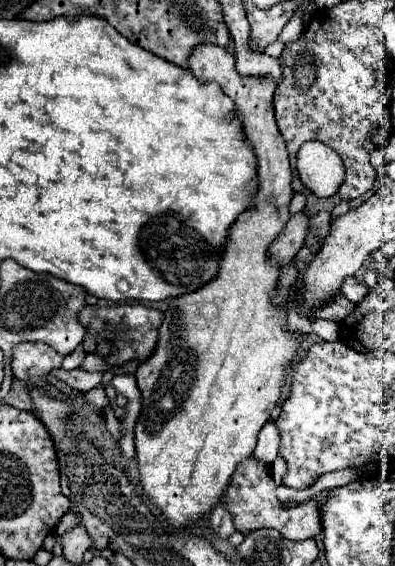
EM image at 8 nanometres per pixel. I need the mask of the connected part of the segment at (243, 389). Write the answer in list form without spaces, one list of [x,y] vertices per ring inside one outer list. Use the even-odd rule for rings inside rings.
[[[197,45],[197,49],[193,49],[193,53],[189,55],[189,67],[193,69],[193,75],[199,79],[199,81],[215,81],[221,85],[221,89],[237,103],[239,107],[239,115],[241,115],[241,121],[243,121],[243,131],[249,139],[249,143],[253,145],[253,151],[259,159],[259,167],[257,167],[257,175],[259,175],[259,191],[255,195],[255,207],[241,213],[241,217],[233,223],[231,227],[231,233],[229,233],[229,241],[225,245],[225,253],[221,257],[221,267],[219,267],[219,273],[217,277],[207,283],[205,287],[201,287],[199,291],[195,293],[189,293],[189,295],[183,295],[183,297],[177,297],[177,299],[171,299],[167,311],[165,311],[165,319],[161,323],[161,329],[159,329],[159,343],[157,343],[157,349],[155,353],[139,365],[139,369],[135,371],[135,381],[137,381],[137,387],[139,391],[143,393],[143,407],[141,407],[141,413],[137,417],[137,423],[135,423],[135,449],[137,449],[137,467],[139,467],[139,483],[147,495],[147,499],[161,511],[161,515],[167,519],[167,523],[173,527],[173,529],[185,529],[187,525],[191,523],[197,523],[201,517],[205,517],[207,513],[213,511],[213,507],[221,501],[229,481],[231,481],[231,475],[233,471],[237,469],[237,465],[245,459],[249,459],[253,455],[253,449],[257,445],[257,435],[259,431],[263,429],[263,425],[269,421],[271,417],[271,411],[277,407],[279,399],[281,399],[281,393],[283,393],[283,385],[285,385],[285,379],[287,379],[287,371],[293,367],[295,363],[295,357],[297,357],[297,351],[299,351],[299,343],[297,343],[297,337],[299,333],[289,333],[285,329],[285,323],[287,323],[287,313],[285,309],[275,309],[271,303],[269,303],[269,297],[273,295],[275,287],[277,287],[277,279],[279,279],[279,269],[281,265],[273,265],[271,261],[267,261],[267,247],[271,245],[271,241],[283,231],[285,223],[289,221],[289,201],[293,197],[293,189],[291,189],[291,167],[289,167],[289,157],[287,157],[287,149],[285,149],[285,141],[277,129],[277,123],[275,123],[275,115],[273,115],[273,91],[275,91],[275,83],[271,77],[267,79],[261,79],[261,77],[243,77],[237,73],[235,69],[235,55],[229,53],[225,47],[217,47],[217,45]]]

